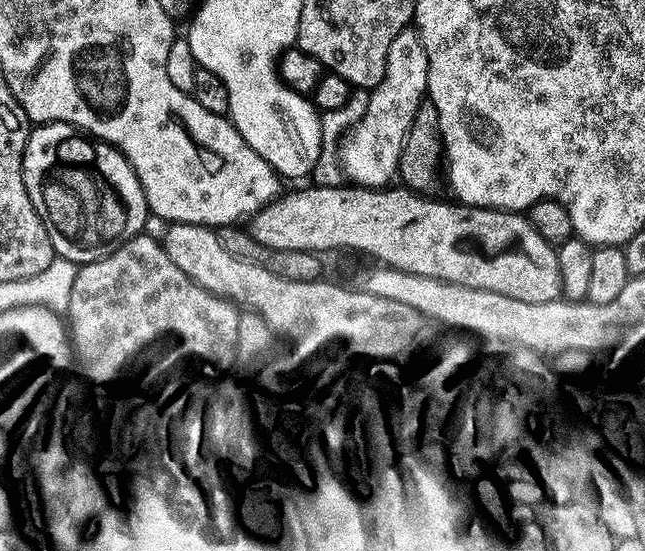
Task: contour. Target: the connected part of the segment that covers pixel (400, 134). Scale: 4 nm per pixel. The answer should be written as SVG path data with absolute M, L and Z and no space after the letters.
M409 30L394 38L386 62L386 78L368 96L368 109L338 145L340 169L353 185L387 188L397 179L400 155L428 91L428 55L419 32Z

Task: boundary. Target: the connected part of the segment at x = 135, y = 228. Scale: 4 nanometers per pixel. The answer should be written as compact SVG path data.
M46 124L33 131L24 155L24 181L30 202L34 202L34 210L38 210L38 218L42 218L50 234L57 257L77 266L93 264L114 254L114 250L141 235L150 221L146 194L128 159L117 148L95 144L68 124Z

